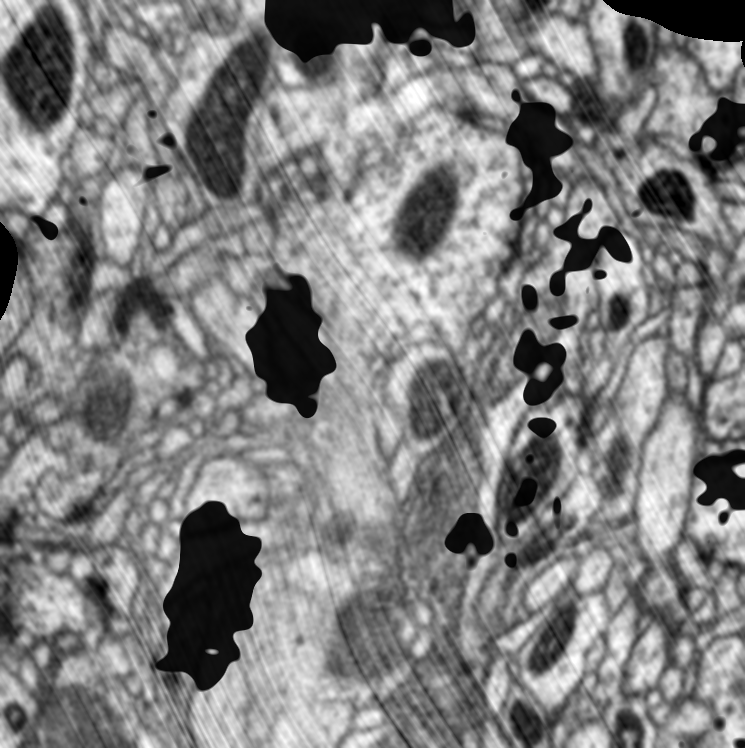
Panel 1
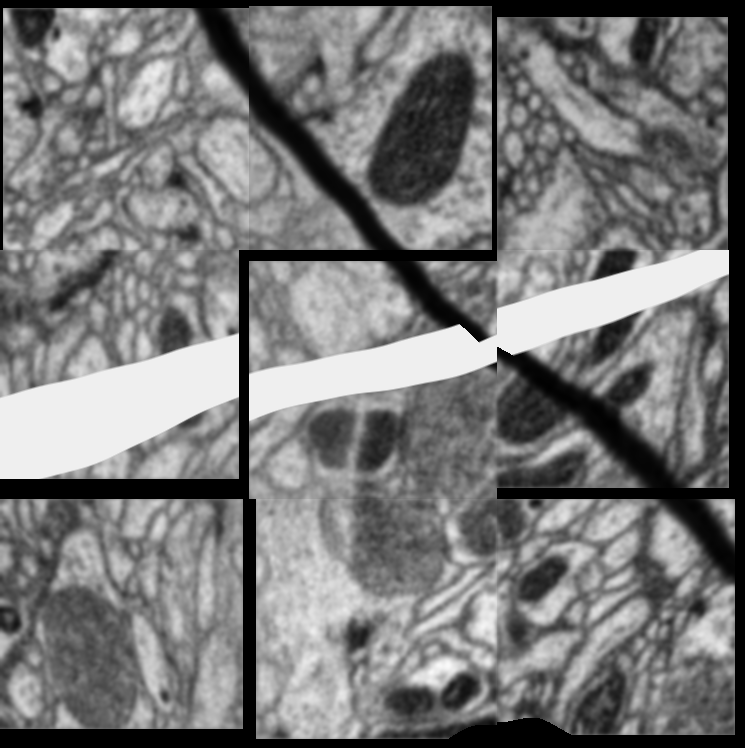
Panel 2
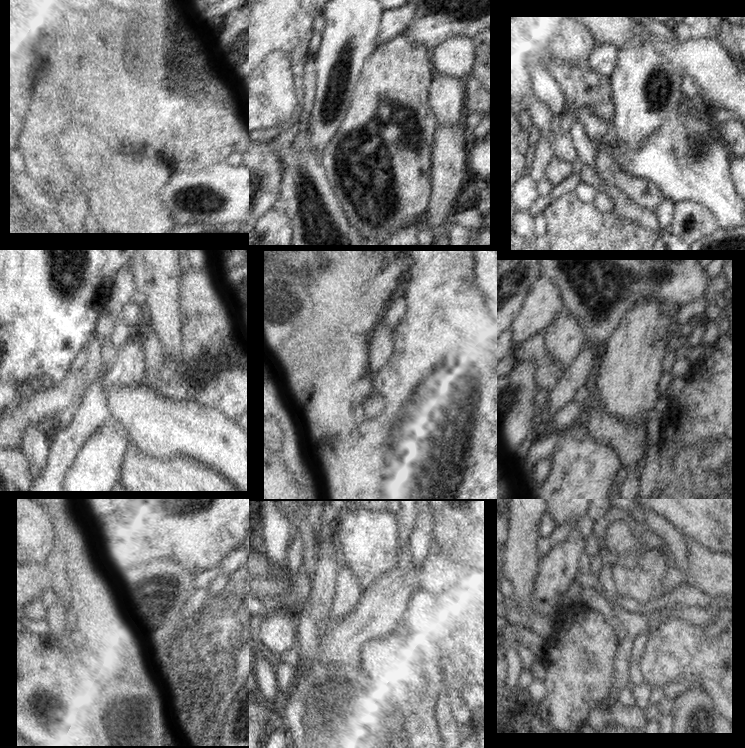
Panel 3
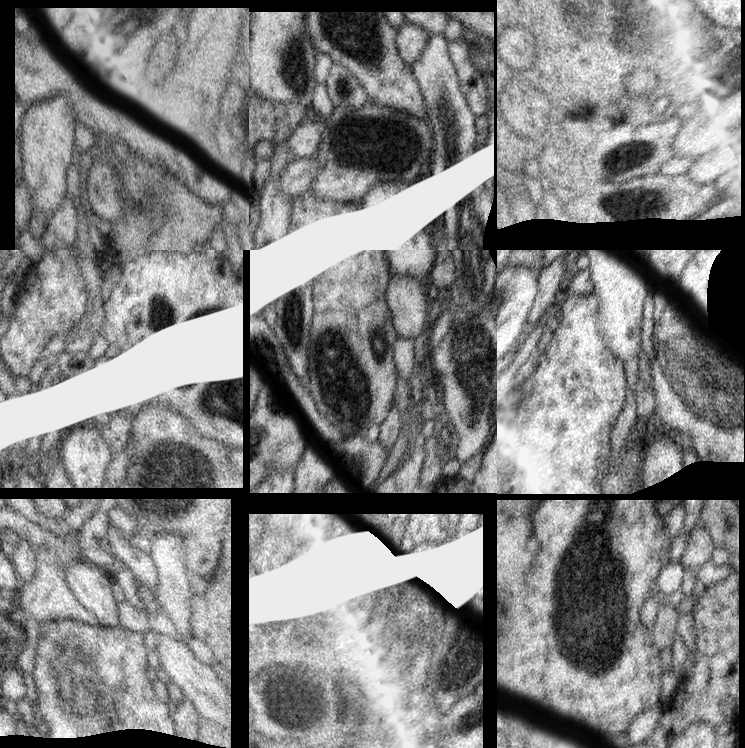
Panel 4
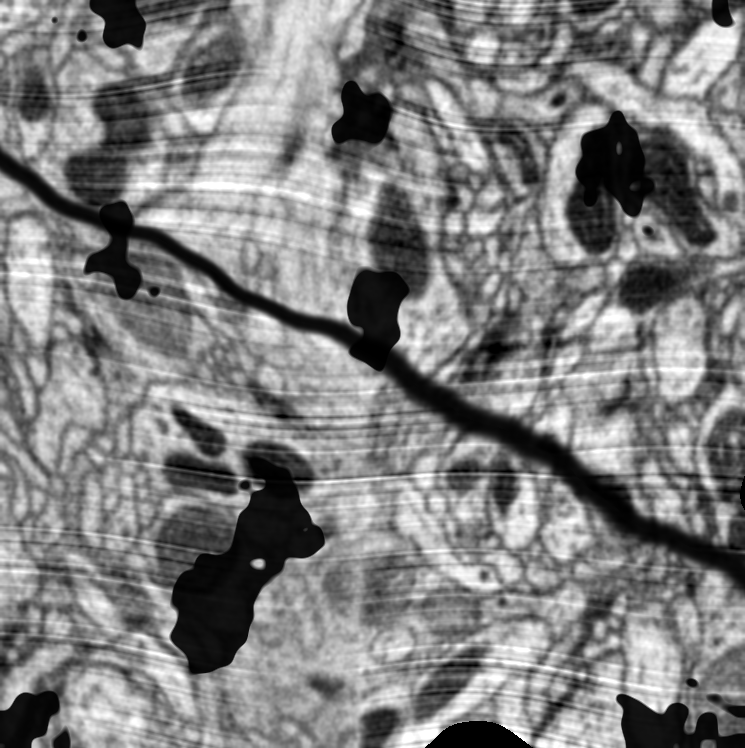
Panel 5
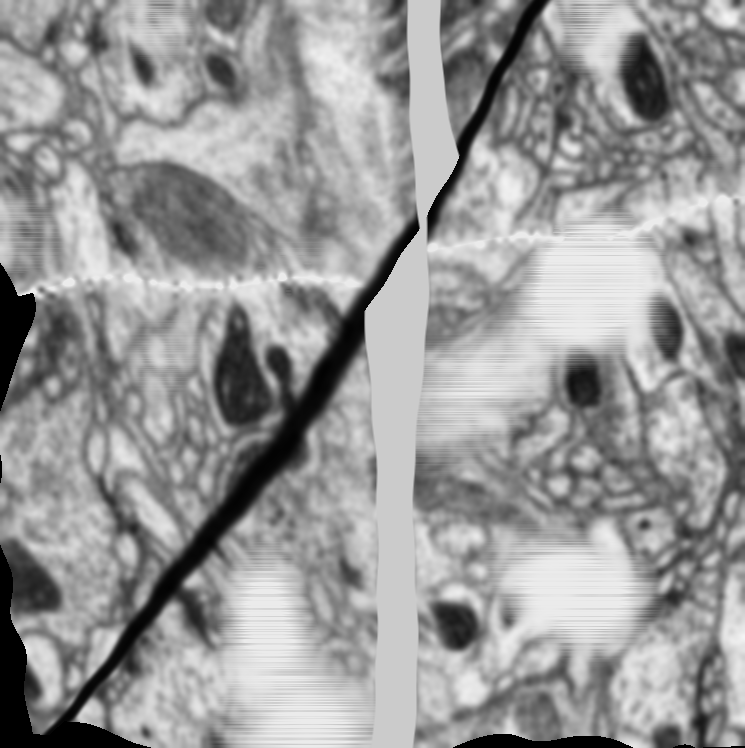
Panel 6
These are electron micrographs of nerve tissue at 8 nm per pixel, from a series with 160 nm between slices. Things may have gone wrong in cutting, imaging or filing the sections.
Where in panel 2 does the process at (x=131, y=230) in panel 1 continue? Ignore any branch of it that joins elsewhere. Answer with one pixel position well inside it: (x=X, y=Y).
(x=148, y=89)

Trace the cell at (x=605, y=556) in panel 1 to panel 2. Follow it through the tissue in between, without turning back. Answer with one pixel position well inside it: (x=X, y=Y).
(x=608, y=525)

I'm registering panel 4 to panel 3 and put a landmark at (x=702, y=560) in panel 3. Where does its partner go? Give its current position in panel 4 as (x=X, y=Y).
(x=183, y=213)

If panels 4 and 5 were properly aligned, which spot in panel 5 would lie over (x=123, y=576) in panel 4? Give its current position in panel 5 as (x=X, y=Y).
(x=152, y=629)

